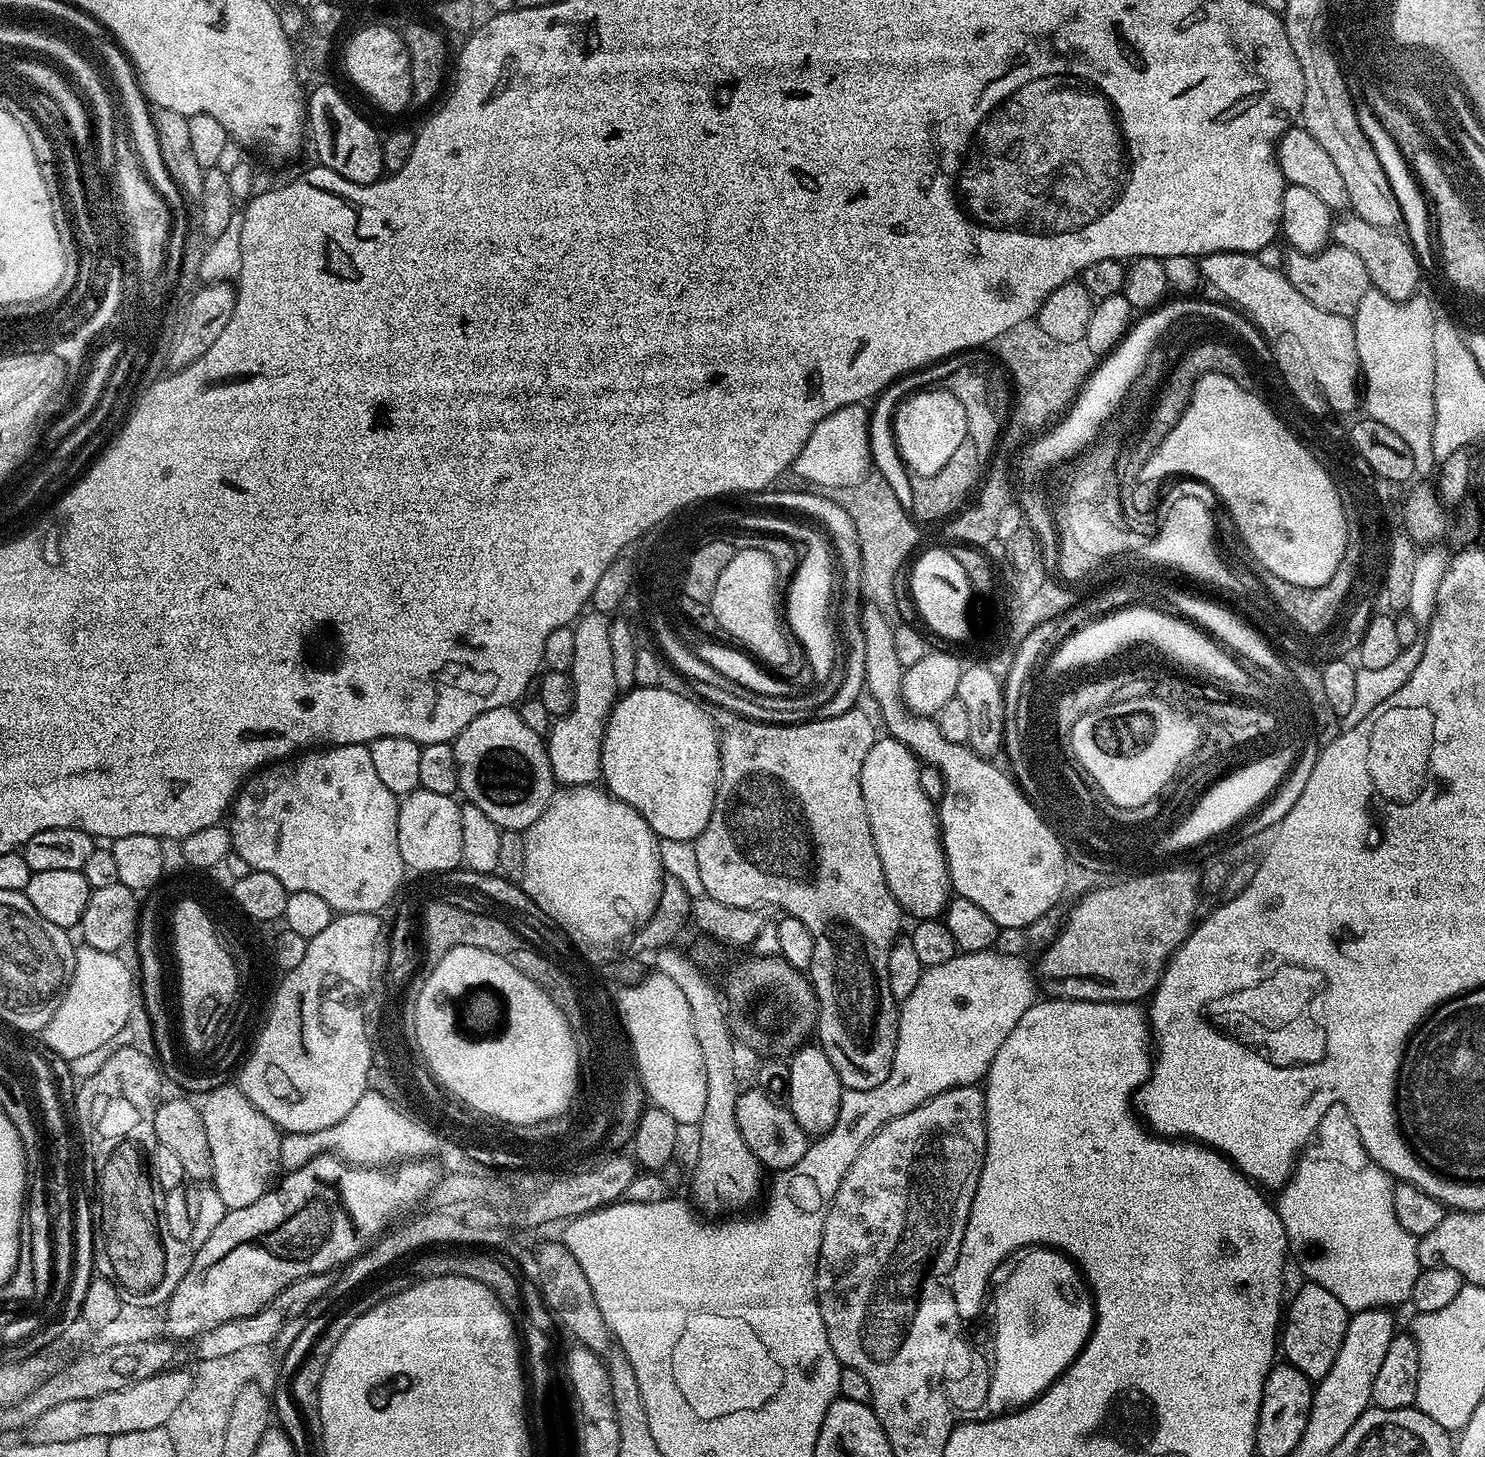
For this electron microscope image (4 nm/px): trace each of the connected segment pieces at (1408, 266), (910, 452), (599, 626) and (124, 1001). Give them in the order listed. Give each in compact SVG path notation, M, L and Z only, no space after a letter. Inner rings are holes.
M1344 214L1340 217L1333 219L1332 240L1339 247L1354 250L1354 254L1362 258L1362 266L1366 266L1369 285L1386 294L1386 298L1399 302L1405 302L1417 295L1419 288L1416 287L1420 284L1422 263L1409 241L1399 231L1372 226L1370 222L1354 214ZM1340 217L1342 217L1341 220Z
M921 390L909 395L895 411L894 431L896 445L899 448L900 457L915 475L925 476L926 474L938 474L954 450L958 450L960 435L962 435L962 413L960 407L954 406L951 398L944 398L936 390Z
M589 611L574 624L574 666L570 673L574 686L572 709L553 723L547 737L548 757L557 785L567 788L595 785L601 779L600 759L608 717L618 699L614 682L614 662L610 659L609 617Z
M80 946L76 949L76 965L74 966L74 974L72 980L68 984L68 989L64 992L62 1002L58 1006L58 1010L54 1010L54 1018L50 1018L50 1022L42 1029L42 1037L48 1043L48 1048L52 1052L57 1052L61 1056L64 1062L69 1062L74 1058L79 1058L86 1054L97 1054L101 1051L100 1048L104 1048L120 1031L125 1031L128 1028L128 1020L131 1019L134 1013L134 1001L132 1002L132 976L134 980L134 972L128 969L128 964L123 960L123 955L114 952L103 952L102 950L94 950L87 946Z

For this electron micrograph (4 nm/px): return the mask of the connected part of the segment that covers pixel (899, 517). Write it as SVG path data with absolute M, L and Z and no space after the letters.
M870 436L864 439L864 452L866 452L866 458L864 458L866 462L862 466L856 466L856 468L862 468L862 474L860 476L856 474L856 480L852 480L852 482L840 482L838 480L838 482L832 482L832 484L826 482L826 486L821 486L819 491L827 496L829 500L833 500L838 506L842 506L842 510L846 510L846 514L850 514L850 522L854 522L854 534L858 534L858 550L860 551L860 561L862 562L862 578L860 580L899 581L902 576L900 567L904 563L906 563L905 565L909 563L910 557L917 551L920 539L915 530L915 522L911 511L898 502L898 497L894 494L893 487L886 482L881 470L875 465L871 452Z

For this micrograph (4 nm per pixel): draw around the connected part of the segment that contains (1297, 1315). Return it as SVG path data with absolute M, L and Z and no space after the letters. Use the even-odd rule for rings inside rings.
M1311 1282L1296 1292L1296 1297L1289 1299L1286 1311L1282 1316L1282 1356L1306 1378L1319 1382L1330 1374L1330 1366L1334 1366L1334 1358L1338 1358L1338 1350L1342 1350L1342 1338L1346 1338L1350 1313L1326 1286L1318 1286Z

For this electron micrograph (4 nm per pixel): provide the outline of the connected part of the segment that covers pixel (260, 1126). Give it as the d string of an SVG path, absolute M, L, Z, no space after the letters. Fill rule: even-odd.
M229 1082L222 1085L221 1088L215 1088L213 1092L207 1093L203 1100L204 1104L202 1103L200 1108L200 1116L206 1126L206 1138L210 1141L211 1183L218 1190L224 1205L230 1210L250 1206L250 1202L258 1202L258 1198L262 1198L262 1194L273 1187L274 1181L277 1179L276 1172L281 1171L281 1133L276 1125L270 1122L270 1118L266 1118L266 1114L259 1112L244 1097L243 1090L235 1083Z

